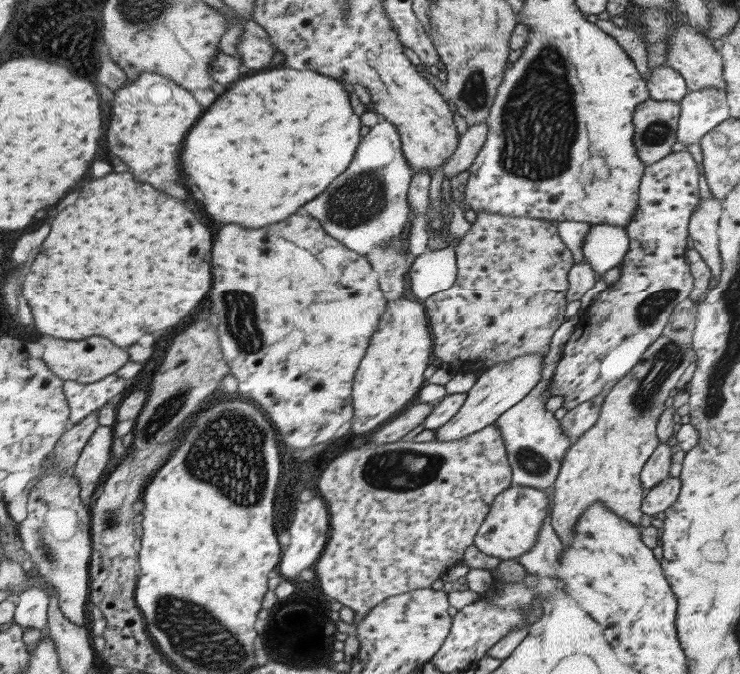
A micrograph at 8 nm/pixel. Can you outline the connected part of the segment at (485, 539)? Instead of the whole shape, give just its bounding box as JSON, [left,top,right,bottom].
[474,484,550,561]

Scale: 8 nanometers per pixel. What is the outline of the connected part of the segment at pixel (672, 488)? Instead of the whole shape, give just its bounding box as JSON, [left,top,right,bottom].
[641,476,681,516]

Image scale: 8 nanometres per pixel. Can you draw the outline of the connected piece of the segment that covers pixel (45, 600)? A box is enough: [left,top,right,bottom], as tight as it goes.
[14,586,49,631]

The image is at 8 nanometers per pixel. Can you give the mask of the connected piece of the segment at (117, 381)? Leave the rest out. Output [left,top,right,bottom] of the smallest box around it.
[63,373,129,426]

